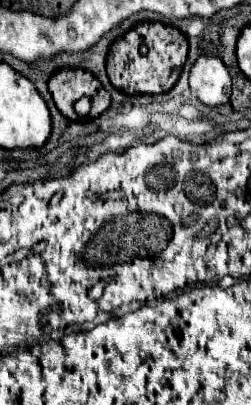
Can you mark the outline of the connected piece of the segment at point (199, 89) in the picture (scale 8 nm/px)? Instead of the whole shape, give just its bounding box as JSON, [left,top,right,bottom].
[190,55,230,105]

